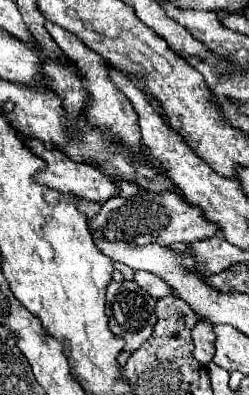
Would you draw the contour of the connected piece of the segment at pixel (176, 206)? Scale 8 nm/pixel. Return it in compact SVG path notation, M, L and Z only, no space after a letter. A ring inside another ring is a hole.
M141 190L137 196L129 200L121 196L109 198L101 206L101 212L95 214L95 220L89 226L91 230L105 230L107 238L111 240L131 240L137 244L155 242L159 246L169 246L173 242L193 244L199 240L213 238L219 232L219 226L215 226L215 222L209 222L205 214L199 210L199 206L187 204L185 198L173 190L167 190L161 194Z

